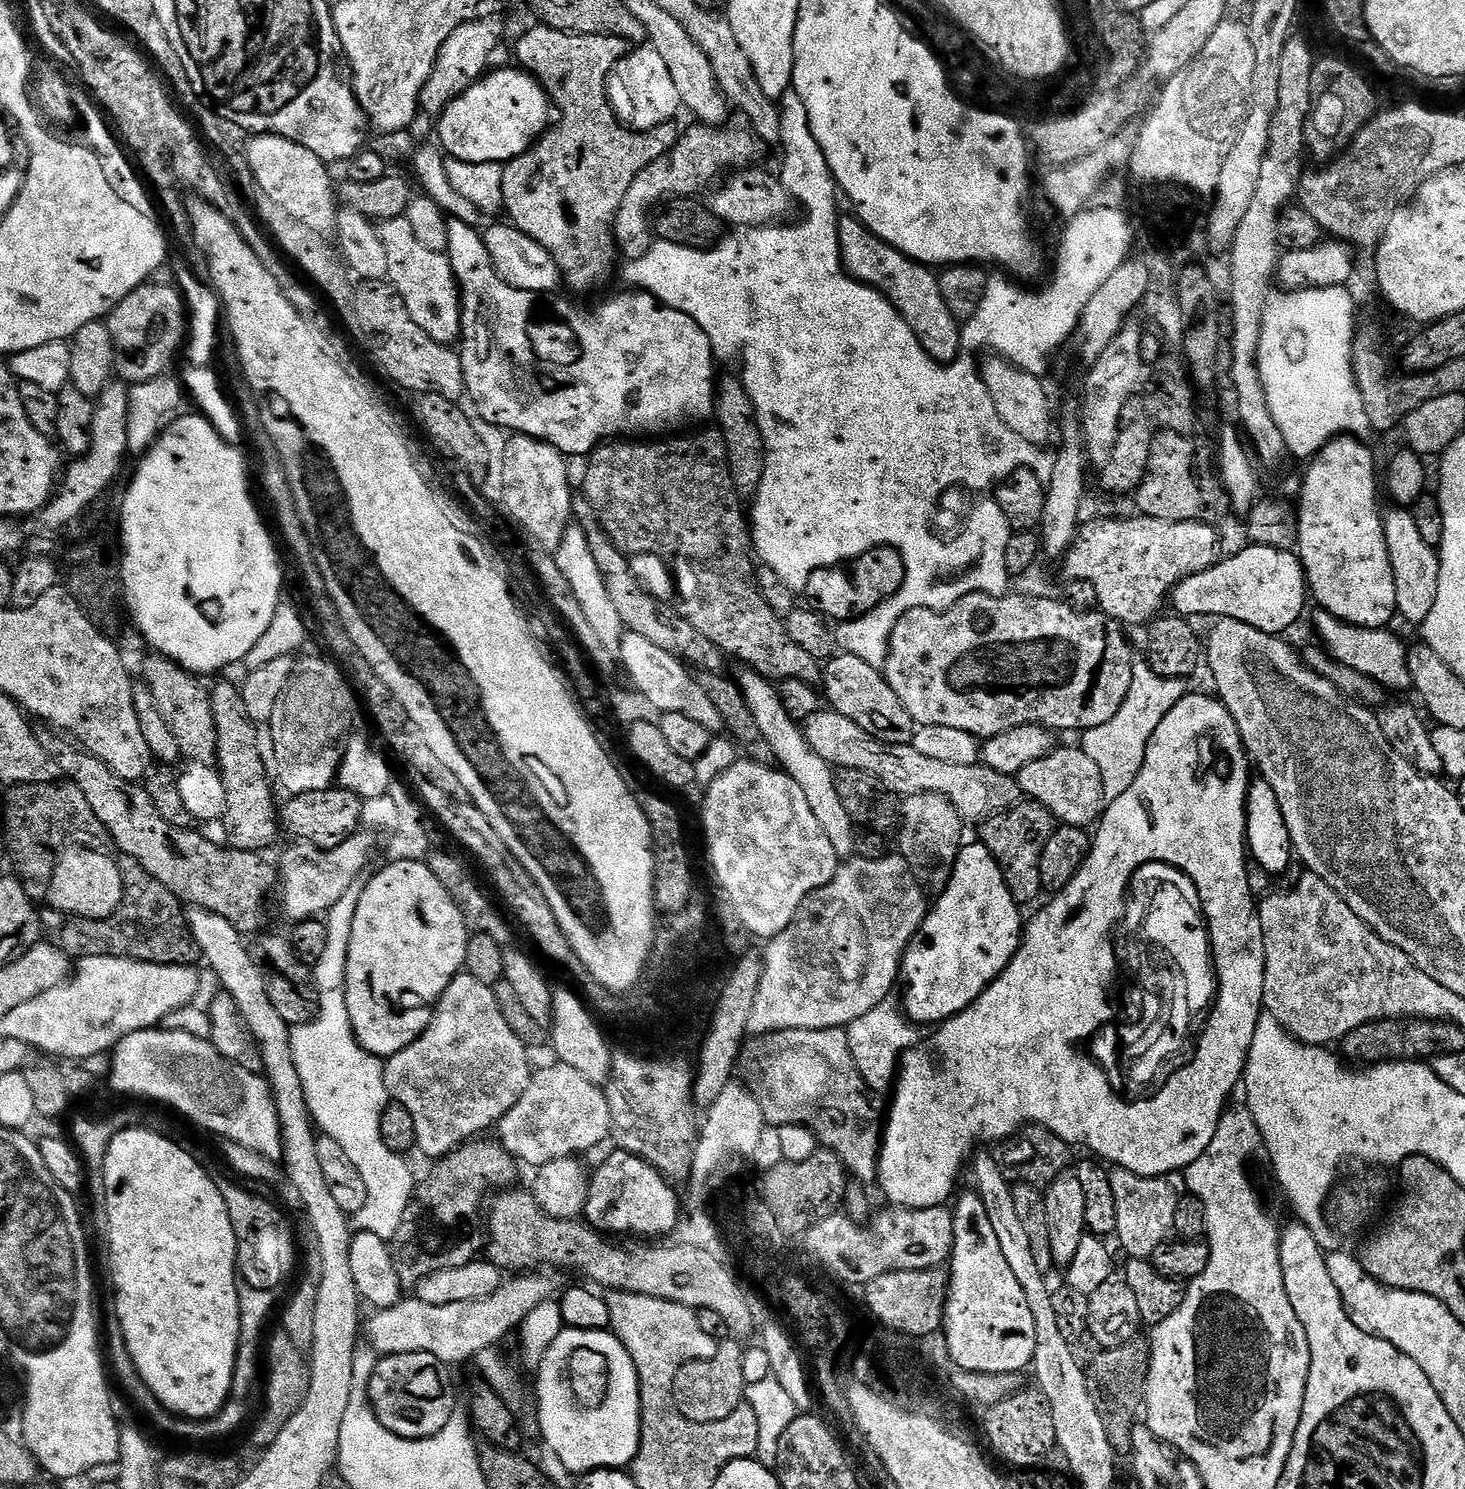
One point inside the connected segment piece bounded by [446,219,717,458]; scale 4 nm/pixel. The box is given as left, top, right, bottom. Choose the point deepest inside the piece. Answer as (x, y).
(534, 366)

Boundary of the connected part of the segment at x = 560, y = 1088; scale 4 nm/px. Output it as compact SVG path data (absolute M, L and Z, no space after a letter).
M553 1063L553 1068L537 1067L530 1086L511 1111L501 1118L498 1125L498 1143L521 1165L529 1164L532 1170L540 1169L556 1159L579 1157L580 1152L596 1148L608 1132L613 1131L614 1105L608 1101L603 1087L597 1086L578 1074L574 1066Z

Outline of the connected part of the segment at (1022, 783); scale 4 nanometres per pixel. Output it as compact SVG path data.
M1057 747L1044 759L1028 764L1016 777L1023 795L1046 806L1057 821L1067 827L1091 829L1106 807L1106 777L1098 774L1098 765L1083 747Z

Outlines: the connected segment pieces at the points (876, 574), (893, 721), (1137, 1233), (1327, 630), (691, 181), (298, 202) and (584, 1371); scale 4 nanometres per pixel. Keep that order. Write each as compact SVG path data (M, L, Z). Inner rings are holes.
M871 548L866 554L834 568L814 570L806 582L802 596L807 607L832 622L852 621L868 615L881 606L902 586L906 578L906 566L897 548Z
M837 654L822 668L822 696L831 711L850 718L854 726L862 726L866 734L887 744L911 744L916 736L917 724L914 718L898 702L898 694L890 690L888 680L881 669L870 666L862 658Z
M1113 1167L1108 1173L1110 1186L1114 1189L1114 1202L1118 1205L1118 1226L1116 1227L1115 1239L1120 1239L1120 1244L1129 1253L1133 1260L1146 1260L1158 1250L1173 1235L1174 1206L1178 1199L1178 1192L1175 1192L1167 1183L1167 1179L1158 1176L1139 1176L1125 1168Z
M1316 610L1312 620L1316 623L1317 634L1320 635L1319 643L1333 660L1350 666L1350 670L1358 670L1358 674L1366 674L1366 678L1376 681L1385 690L1393 688L1394 691L1400 692L1404 687L1409 687L1406 644L1403 644L1392 630L1355 628L1323 610Z
M733 126L695 127L681 135L680 141L672 147L667 156L650 162L650 166L646 166L646 170L642 170L638 178L634 178L614 225L616 247L623 259L625 256L625 261L638 261L652 251L654 224L650 216L648 220L648 211L659 200L695 197L700 194L696 192L702 191L703 188L711 189L721 179L720 172L748 170L759 165L756 163L759 162L760 155L766 151L764 141L760 140L748 126L742 126L742 128L732 128Z
M253 135L248 146L243 149L249 159L250 168L254 172L258 184L269 194L271 201L278 203L291 215L304 222L306 226L323 234L330 233L336 224L336 204L338 205L338 188L332 185L332 176L328 173L329 165L318 154L306 150L306 146L298 146L298 142L290 142L281 136ZM264 152L272 152L272 172L263 172Z
M565 1327L536 1372L536 1420L548 1448L568 1472L627 1469L640 1445L638 1370L611 1331Z

